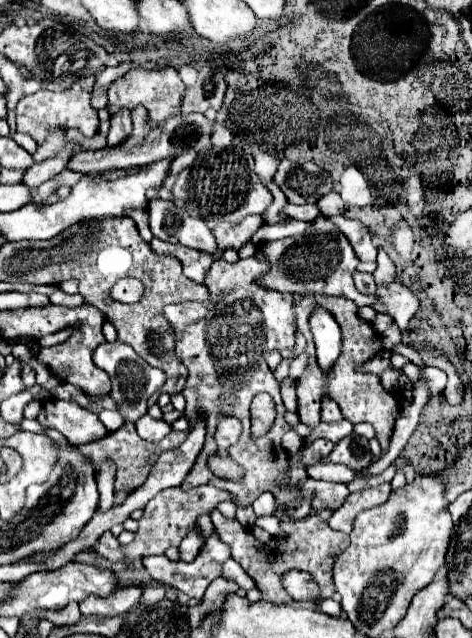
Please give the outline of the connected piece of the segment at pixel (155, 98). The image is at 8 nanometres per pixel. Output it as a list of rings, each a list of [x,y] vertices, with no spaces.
[[[133,67],[127,75],[113,81],[111,87],[107,89],[107,99],[109,99],[107,111],[109,111],[109,115],[113,115],[121,109],[133,111],[137,105],[143,105],[147,109],[147,121],[151,125],[161,125],[167,117],[181,113],[183,95],[185,95],[185,85],[173,67],[159,67],[153,71]]]

